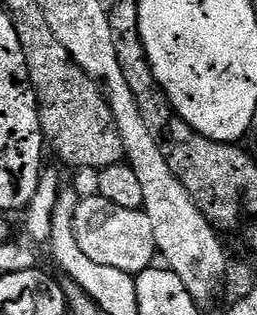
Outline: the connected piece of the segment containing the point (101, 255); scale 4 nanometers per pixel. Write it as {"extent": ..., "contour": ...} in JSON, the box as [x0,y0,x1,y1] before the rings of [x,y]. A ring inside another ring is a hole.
{"extent":[74,197,157,276],"contour":[[[84,197],[75,209],[74,228],[81,252],[96,264],[105,264],[105,268],[117,268],[117,272],[132,276],[156,265],[157,240],[153,236],[153,223],[143,209],[117,208],[117,204],[109,204],[104,198]]]}

